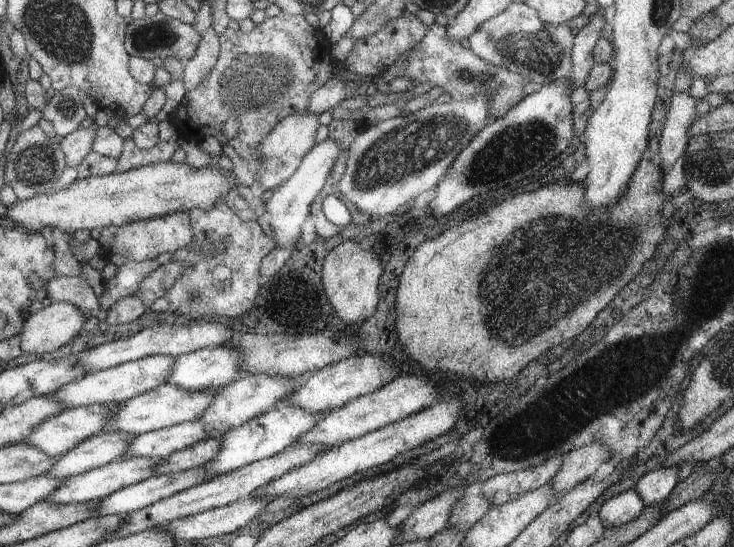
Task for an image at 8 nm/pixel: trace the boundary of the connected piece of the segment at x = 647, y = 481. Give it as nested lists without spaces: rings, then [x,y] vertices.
[[[660,467],[641,477],[634,490],[638,493],[645,506],[654,507],[665,501],[678,484],[678,467]]]

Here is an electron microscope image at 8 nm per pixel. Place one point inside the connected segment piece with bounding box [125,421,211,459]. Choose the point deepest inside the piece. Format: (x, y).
(159, 444)

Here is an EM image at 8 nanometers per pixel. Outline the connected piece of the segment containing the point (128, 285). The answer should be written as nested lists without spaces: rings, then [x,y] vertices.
[[[154,259],[141,263],[130,261],[118,267],[116,276],[103,280],[101,306],[108,310],[117,300],[128,295],[136,295],[139,292],[140,283],[159,266],[158,261]]]

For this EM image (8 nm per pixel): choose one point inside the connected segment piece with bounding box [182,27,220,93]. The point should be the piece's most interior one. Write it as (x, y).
(196, 69)

